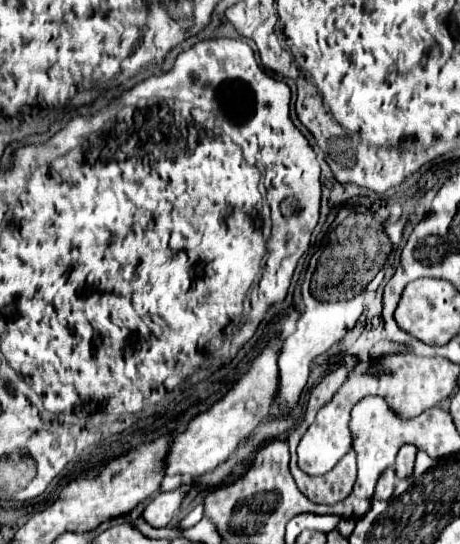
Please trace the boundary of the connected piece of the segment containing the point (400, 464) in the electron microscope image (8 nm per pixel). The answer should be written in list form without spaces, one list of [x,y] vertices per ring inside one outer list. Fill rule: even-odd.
[[[411,445],[401,447],[401,451],[397,455],[397,463],[395,463],[395,473],[399,479],[411,475],[411,471],[415,467],[415,455],[417,455],[417,447],[411,447]]]

